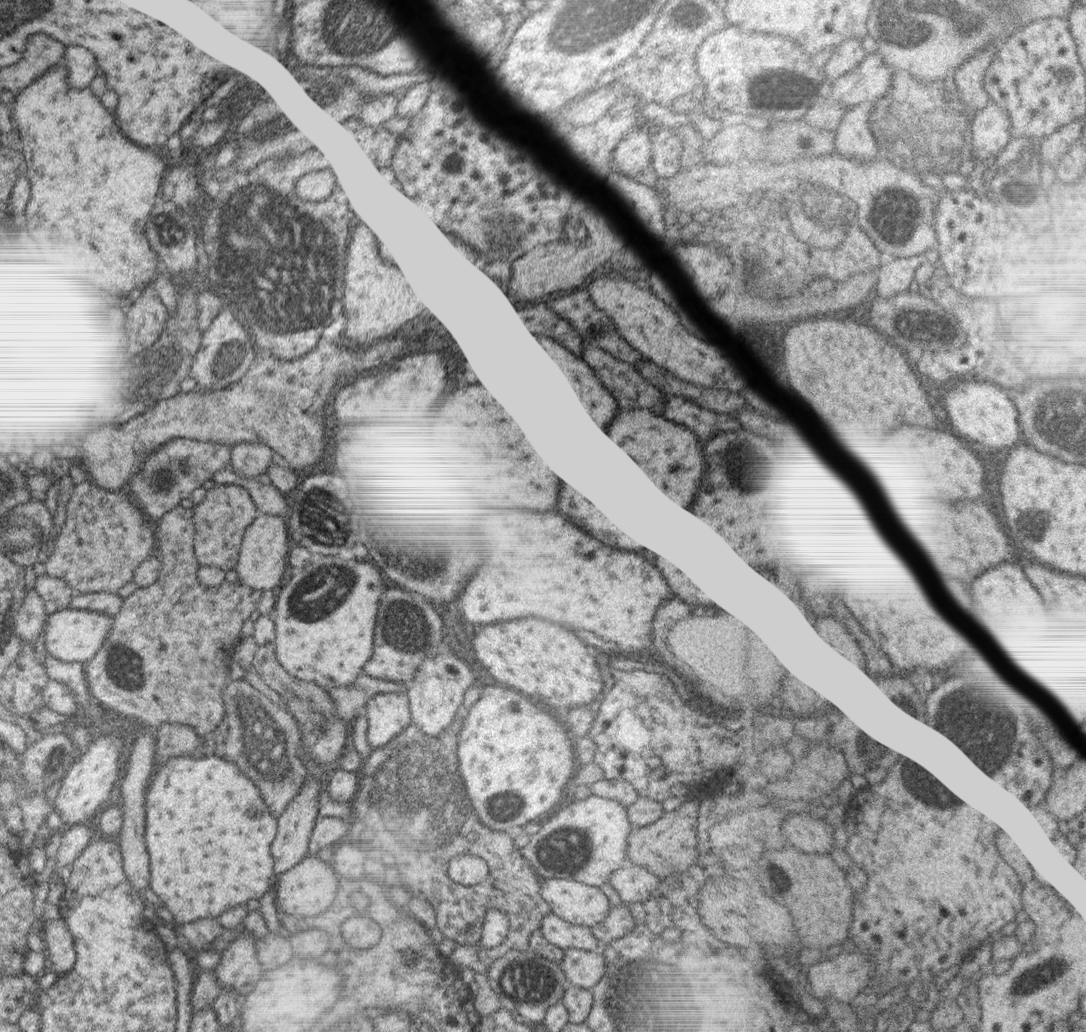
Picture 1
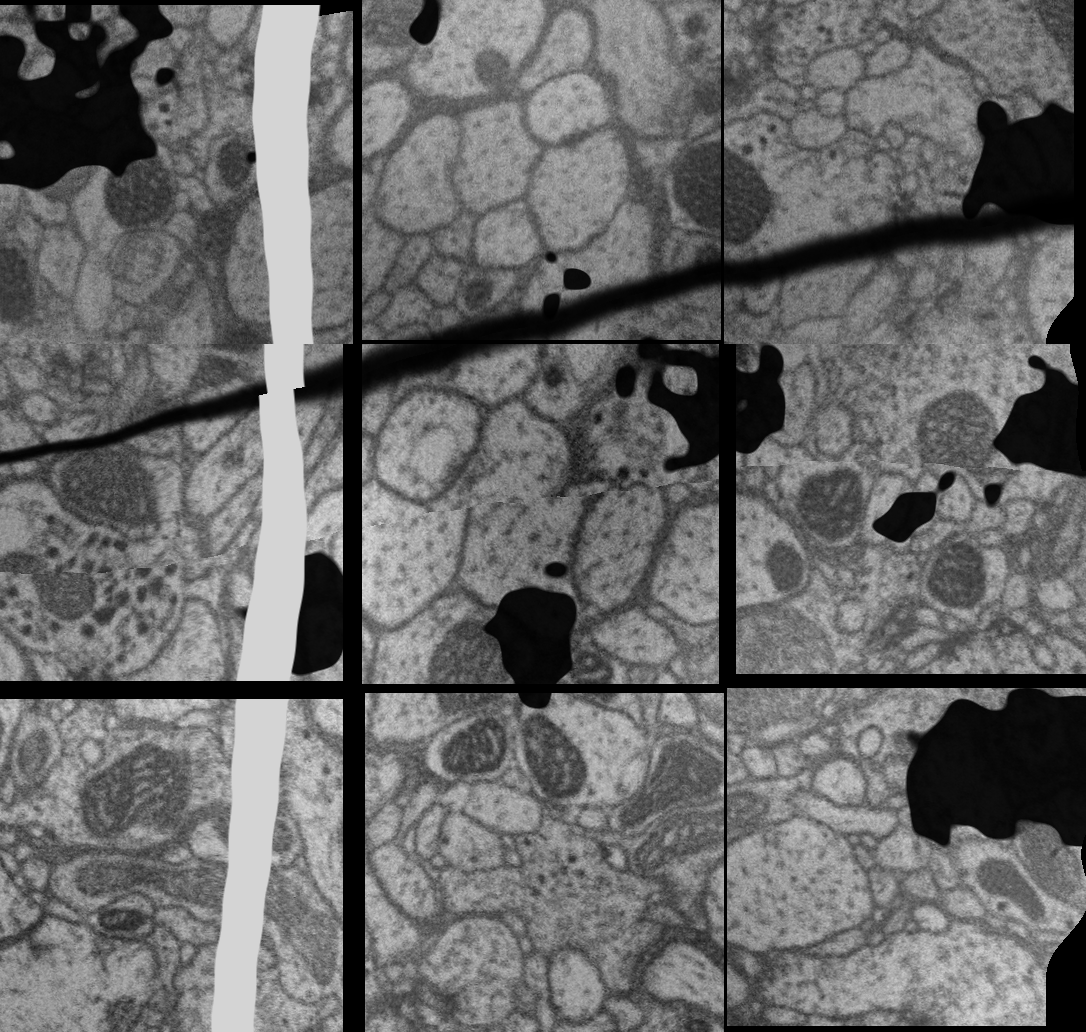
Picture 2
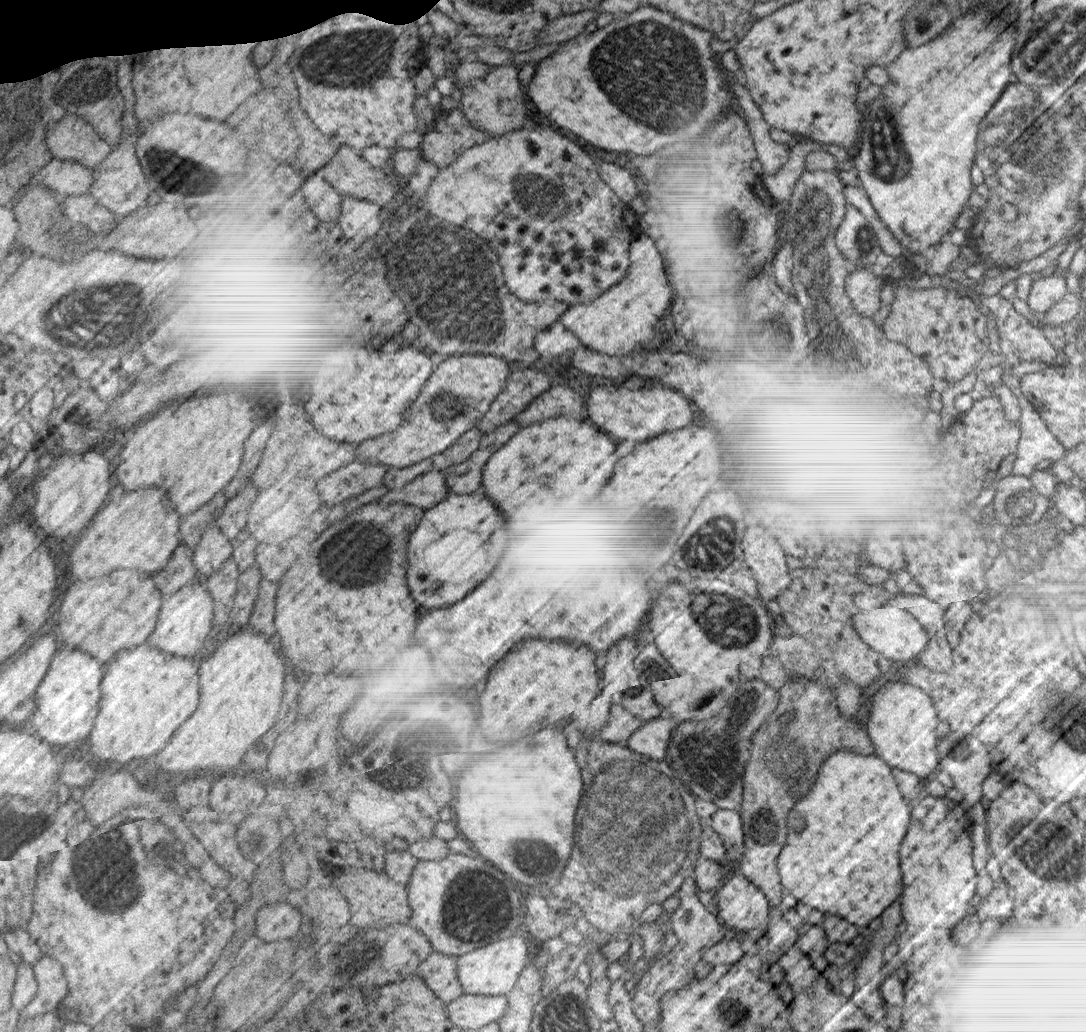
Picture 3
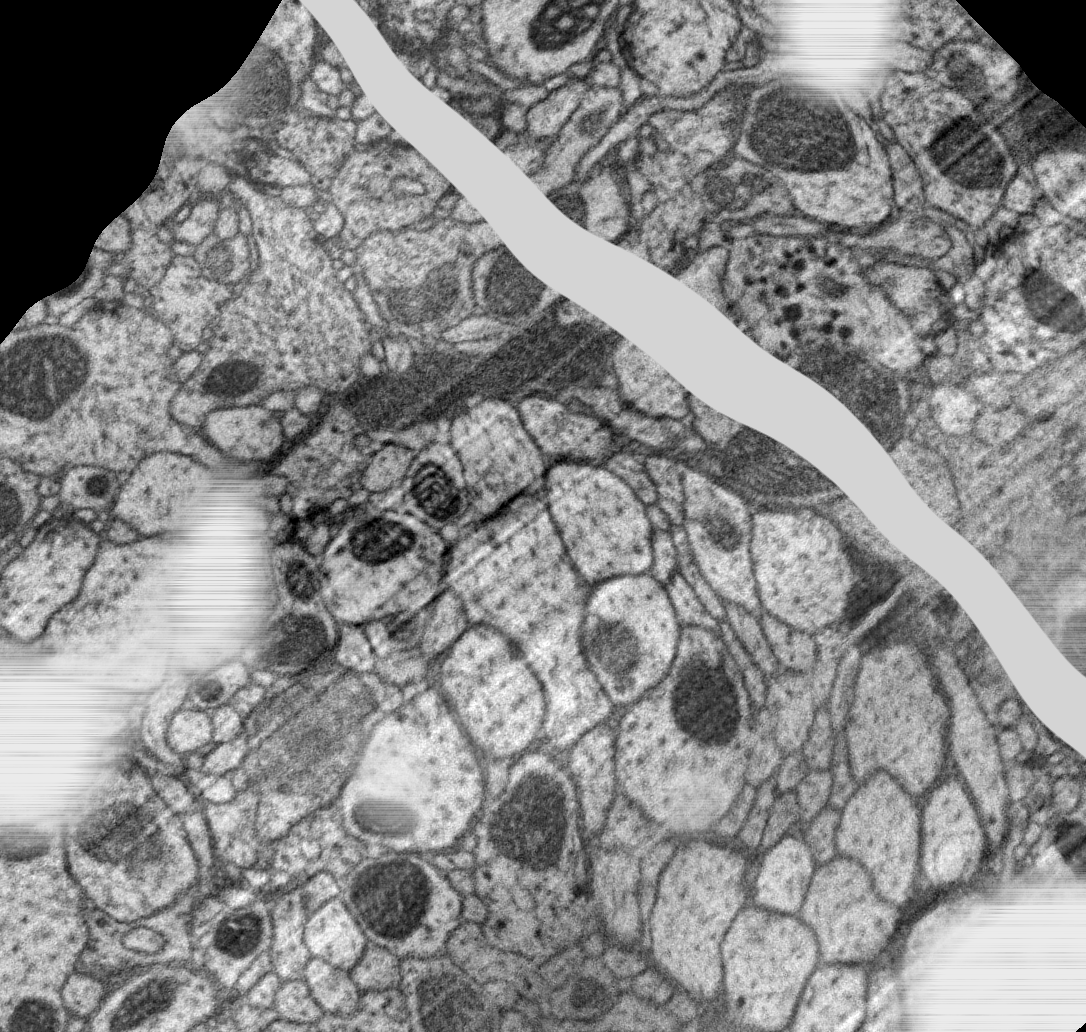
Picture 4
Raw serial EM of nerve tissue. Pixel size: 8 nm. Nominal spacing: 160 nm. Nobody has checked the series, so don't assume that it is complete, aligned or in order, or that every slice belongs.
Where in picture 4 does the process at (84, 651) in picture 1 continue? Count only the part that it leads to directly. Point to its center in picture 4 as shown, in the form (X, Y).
(241, 434)

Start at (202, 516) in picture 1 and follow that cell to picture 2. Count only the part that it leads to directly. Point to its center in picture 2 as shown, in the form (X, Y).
(465, 845)

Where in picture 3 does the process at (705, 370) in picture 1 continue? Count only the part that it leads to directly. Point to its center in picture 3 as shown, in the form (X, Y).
(459, 394)

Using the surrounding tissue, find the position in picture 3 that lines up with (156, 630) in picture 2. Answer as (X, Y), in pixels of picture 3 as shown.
(606, 295)

